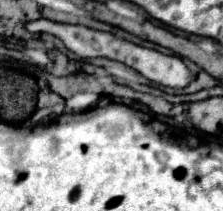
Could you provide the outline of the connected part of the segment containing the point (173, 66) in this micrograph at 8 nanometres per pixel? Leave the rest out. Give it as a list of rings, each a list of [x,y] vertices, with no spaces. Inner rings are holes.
[[[40,18],[38,22],[26,22],[26,30],[32,32],[32,34],[48,32],[48,34],[60,38],[64,42],[64,46],[70,52],[78,54],[80,58],[102,56],[102,58],[108,58],[108,60],[122,62],[122,64],[134,68],[136,72],[140,72],[150,82],[156,82],[156,84],[166,86],[166,88],[186,88],[190,84],[190,70],[186,68],[182,58],[162,54],[162,52],[156,52],[152,48],[136,46],[136,44],[132,44],[128,40],[122,40],[122,38],[110,34],[110,32],[98,32],[98,30],[92,30],[92,28],[86,28],[86,26],[74,26],[74,24],[60,24],[60,22],[52,22],[52,20],[44,20],[44,18]]]

